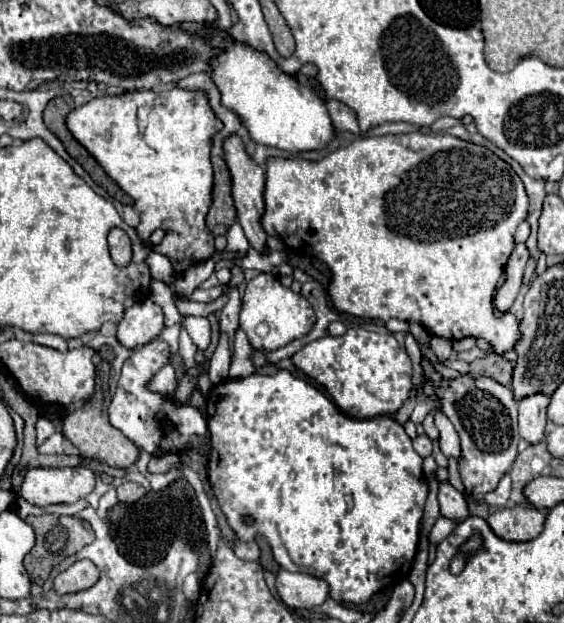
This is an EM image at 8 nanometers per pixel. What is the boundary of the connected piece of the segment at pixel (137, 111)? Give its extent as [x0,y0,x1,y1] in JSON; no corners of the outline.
[65,87,221,271]

